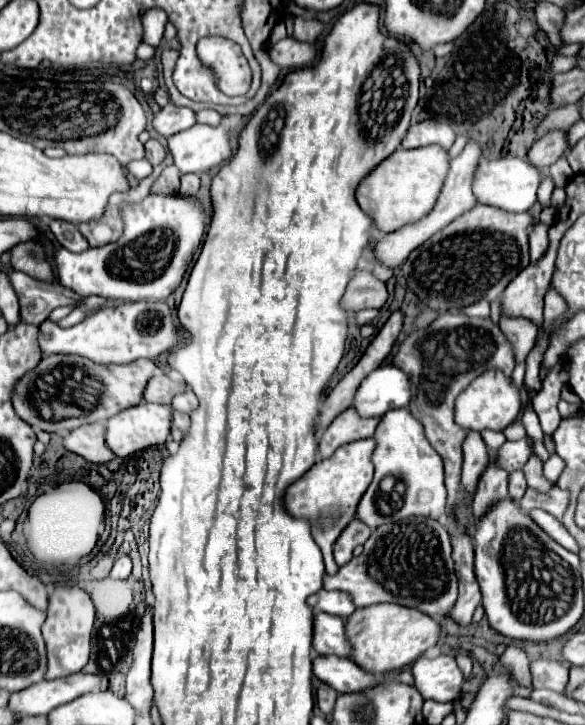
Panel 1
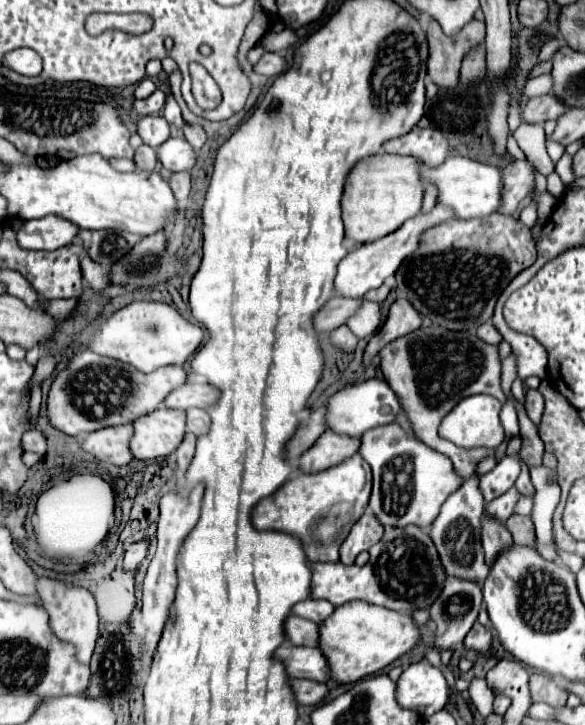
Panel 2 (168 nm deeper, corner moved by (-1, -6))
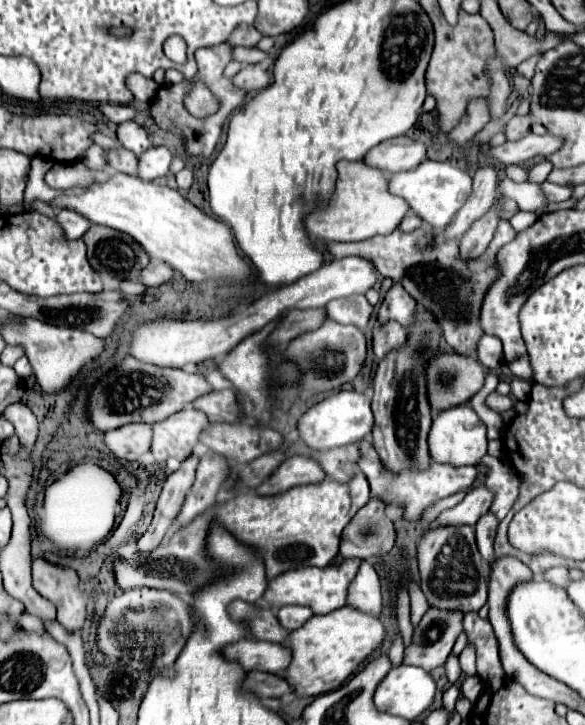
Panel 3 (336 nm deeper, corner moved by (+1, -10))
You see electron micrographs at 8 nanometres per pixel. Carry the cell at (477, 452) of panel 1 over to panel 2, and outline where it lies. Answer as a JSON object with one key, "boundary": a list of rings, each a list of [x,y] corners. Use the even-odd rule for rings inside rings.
{"boundary":[[[471,476],[463,482],[463,486],[457,492],[453,492],[443,502],[439,516],[433,520],[429,534],[431,534],[431,540],[435,540],[435,548],[439,552],[439,560],[447,576],[455,576],[459,580],[471,580],[477,584],[483,584],[483,580],[487,578],[489,566],[485,564],[483,548],[479,540],[483,508],[485,508],[485,500],[479,492],[479,478]]]}

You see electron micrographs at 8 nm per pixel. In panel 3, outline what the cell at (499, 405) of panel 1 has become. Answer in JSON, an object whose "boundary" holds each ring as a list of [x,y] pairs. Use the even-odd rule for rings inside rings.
{"boundary":[[[461,404],[457,408],[451,408],[449,412],[439,412],[433,418],[433,426],[429,432],[429,452],[431,452],[431,458],[437,462],[475,466],[487,454],[487,428],[469,404]]]}

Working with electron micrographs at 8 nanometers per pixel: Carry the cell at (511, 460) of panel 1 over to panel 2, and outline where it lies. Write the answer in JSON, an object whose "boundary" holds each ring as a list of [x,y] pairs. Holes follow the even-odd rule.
{"boundary":[[[505,456],[503,460],[499,460],[497,466],[489,474],[485,474],[479,482],[485,502],[491,502],[497,496],[501,496],[503,492],[507,492],[515,484],[519,470],[521,470],[521,466],[519,466],[517,456]]]}

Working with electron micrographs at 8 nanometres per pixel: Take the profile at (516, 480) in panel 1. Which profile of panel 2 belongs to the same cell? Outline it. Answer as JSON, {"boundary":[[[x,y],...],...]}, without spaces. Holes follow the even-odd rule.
{"boundary":[[[511,488],[503,496],[487,502],[485,504],[485,514],[495,516],[495,520],[499,520],[499,522],[505,522],[513,514],[513,506],[515,506],[517,500],[519,500],[519,492],[515,488]]]}

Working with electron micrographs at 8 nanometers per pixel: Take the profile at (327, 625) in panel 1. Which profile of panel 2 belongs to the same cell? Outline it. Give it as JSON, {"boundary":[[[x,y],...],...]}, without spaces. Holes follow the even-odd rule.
{"boundary":[[[291,614],[285,620],[285,632],[287,632],[289,644],[317,648],[317,624],[315,622]]]}

